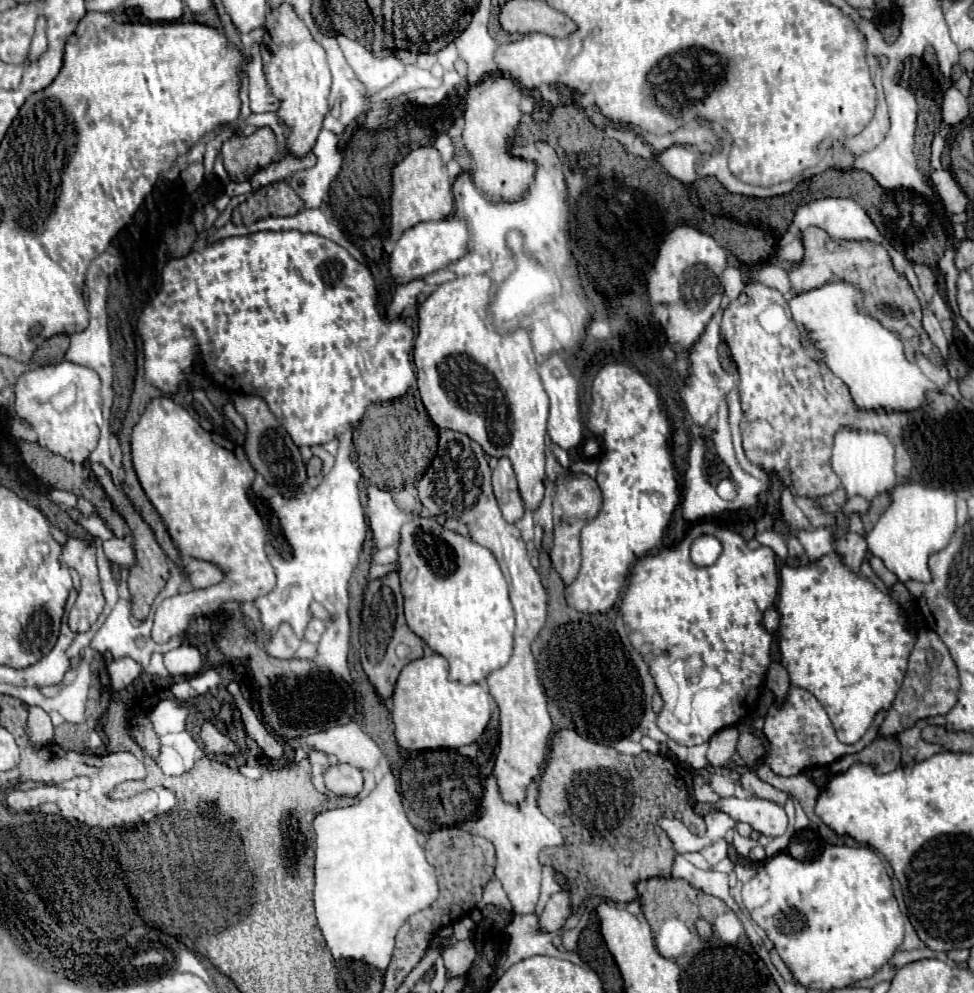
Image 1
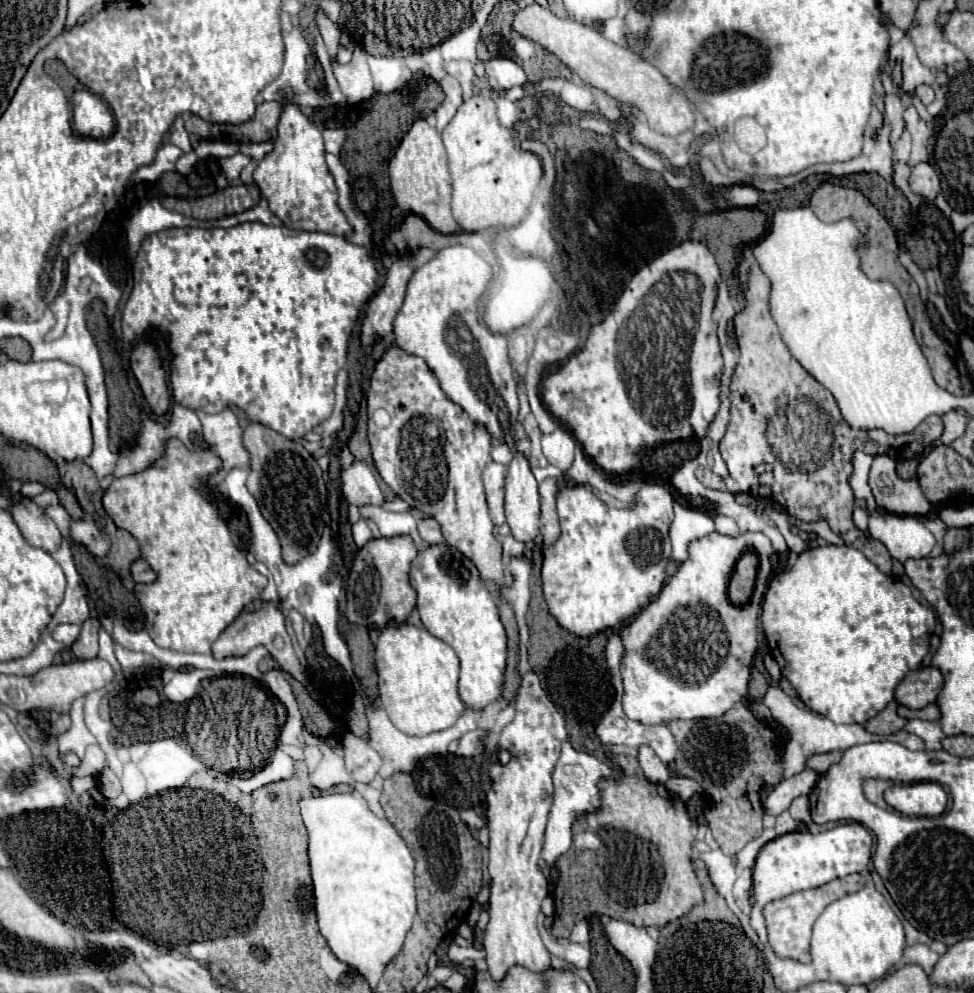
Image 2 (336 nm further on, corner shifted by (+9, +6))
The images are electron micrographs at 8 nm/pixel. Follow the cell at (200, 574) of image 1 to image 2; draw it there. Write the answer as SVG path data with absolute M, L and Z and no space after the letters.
M143 558L135 560L131 564L131 576L133 576L135 582L145 582L145 584L149 584L149 582L155 580L155 572L149 568L149 564Z

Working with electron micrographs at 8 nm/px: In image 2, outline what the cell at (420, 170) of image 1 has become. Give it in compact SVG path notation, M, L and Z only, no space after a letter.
M425 118L415 120L409 132L405 134L403 142L399 144L395 156L389 162L389 178L391 178L391 192L401 210L425 218L431 224L431 228L435 228L441 234L459 232L459 224L453 220L449 208L451 190L449 190L449 168L445 148L439 132Z

